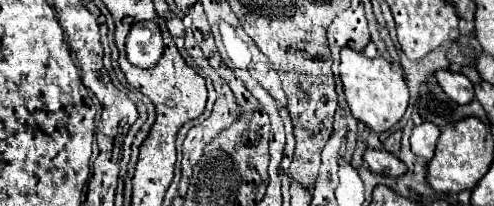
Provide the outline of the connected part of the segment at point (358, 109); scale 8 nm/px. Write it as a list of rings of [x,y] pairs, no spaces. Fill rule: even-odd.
[[[342,48],[338,68],[348,108],[356,120],[366,124],[374,132],[386,132],[404,116],[408,106],[408,88],[404,76],[400,72],[394,72],[388,60],[384,60],[382,56],[370,60],[362,52],[354,52],[352,48]]]

